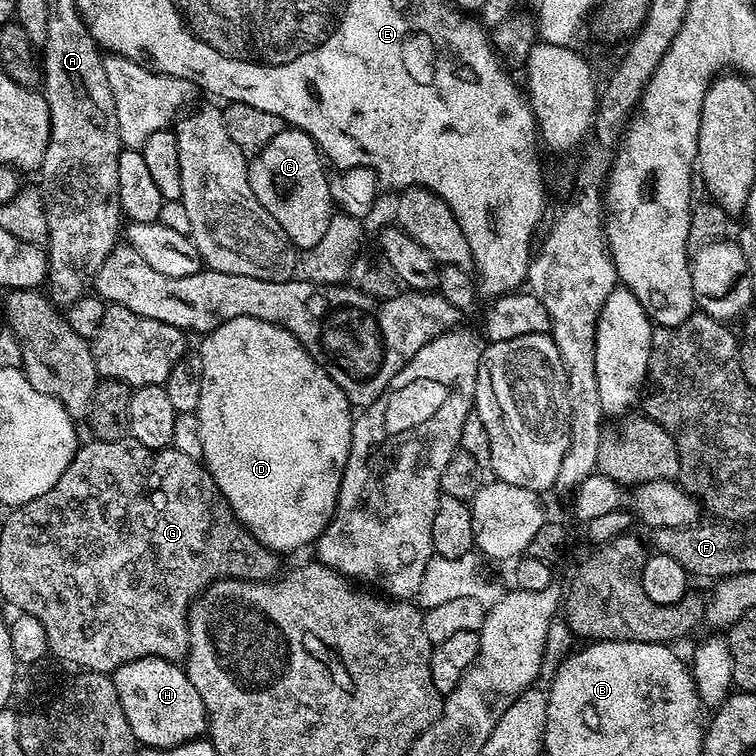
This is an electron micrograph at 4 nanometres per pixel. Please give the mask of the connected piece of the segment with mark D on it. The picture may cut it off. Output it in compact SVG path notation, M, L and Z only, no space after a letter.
M230 318L230 322L222 322L212 332L203 337L200 344L200 381L202 382L202 394L196 407L195 414L200 420L200 437L202 438L203 465L214 478L218 490L226 498L226 502L234 510L234 514L245 524L262 542L262 546L271 549L277 554L292 552L295 548L304 548L315 545L316 540L326 530L326 526L332 521L336 512L338 494L342 486L342 474L346 470L346 458L350 454L350 442L352 441L352 421L354 419L354 405L346 398L346 394L330 378L330 374L324 368L321 361L315 360L309 352L290 334L286 328L280 328L277 324L262 322L262 318Z

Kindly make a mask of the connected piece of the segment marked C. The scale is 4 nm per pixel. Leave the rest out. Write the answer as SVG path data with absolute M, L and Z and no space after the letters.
M291 126L284 127L282 134L278 134L278 138L274 138L274 142L270 142L261 152L255 153L248 166L248 181L250 190L254 190L254 198L258 202L262 202L262 206L266 206L266 210L270 210L274 222L278 222L278 226L282 226L282 230L286 230L286 238L290 238L290 242L298 250L318 246L318 242L322 238L322 234L326 234L326 229L330 226L330 218L334 214L332 195L328 185L330 176L329 173L324 173L324 166L326 168L325 157L310 138L310 134Z

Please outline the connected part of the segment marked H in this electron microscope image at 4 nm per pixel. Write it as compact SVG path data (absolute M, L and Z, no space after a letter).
M147 656L118 666L111 677L137 745L177 748L179 744L199 740L207 733L206 706L202 706L202 697L194 690L194 682L190 682L187 671L179 663Z

